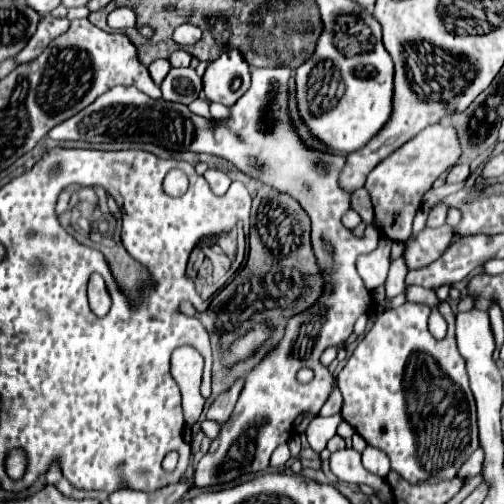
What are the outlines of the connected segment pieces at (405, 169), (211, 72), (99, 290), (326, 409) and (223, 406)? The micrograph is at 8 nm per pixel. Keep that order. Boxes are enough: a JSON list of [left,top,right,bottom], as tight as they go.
[[365,124,461,242],[203,50,249,106],[87,274,111,316],[319,388,341,416],[207,378,243,424]]

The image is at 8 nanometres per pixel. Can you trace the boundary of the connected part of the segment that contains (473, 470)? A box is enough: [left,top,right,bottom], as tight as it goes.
[459,448,483,484]

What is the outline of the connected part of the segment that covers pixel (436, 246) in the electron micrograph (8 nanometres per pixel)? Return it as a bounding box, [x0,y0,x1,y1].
[405,224,453,270]

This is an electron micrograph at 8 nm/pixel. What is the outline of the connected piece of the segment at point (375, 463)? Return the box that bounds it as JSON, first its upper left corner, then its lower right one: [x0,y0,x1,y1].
[363,446,389,478]

